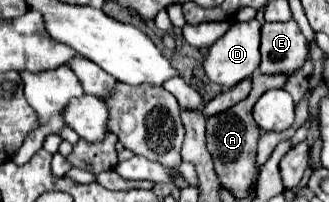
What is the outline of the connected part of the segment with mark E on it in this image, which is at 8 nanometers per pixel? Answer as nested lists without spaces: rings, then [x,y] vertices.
[[[295,21],[263,23],[261,27],[261,73],[293,73],[307,57],[307,39]]]

